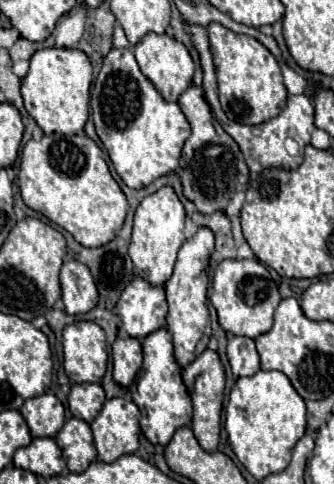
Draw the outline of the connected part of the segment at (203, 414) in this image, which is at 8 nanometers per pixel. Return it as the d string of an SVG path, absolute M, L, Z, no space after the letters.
M206 349L200 357L196 357L188 367L182 369L182 381L190 391L190 399L194 407L194 419L192 419L194 437L198 439L204 451L214 453L218 449L220 415L222 415L222 399L224 399L224 367L220 363L218 353Z

